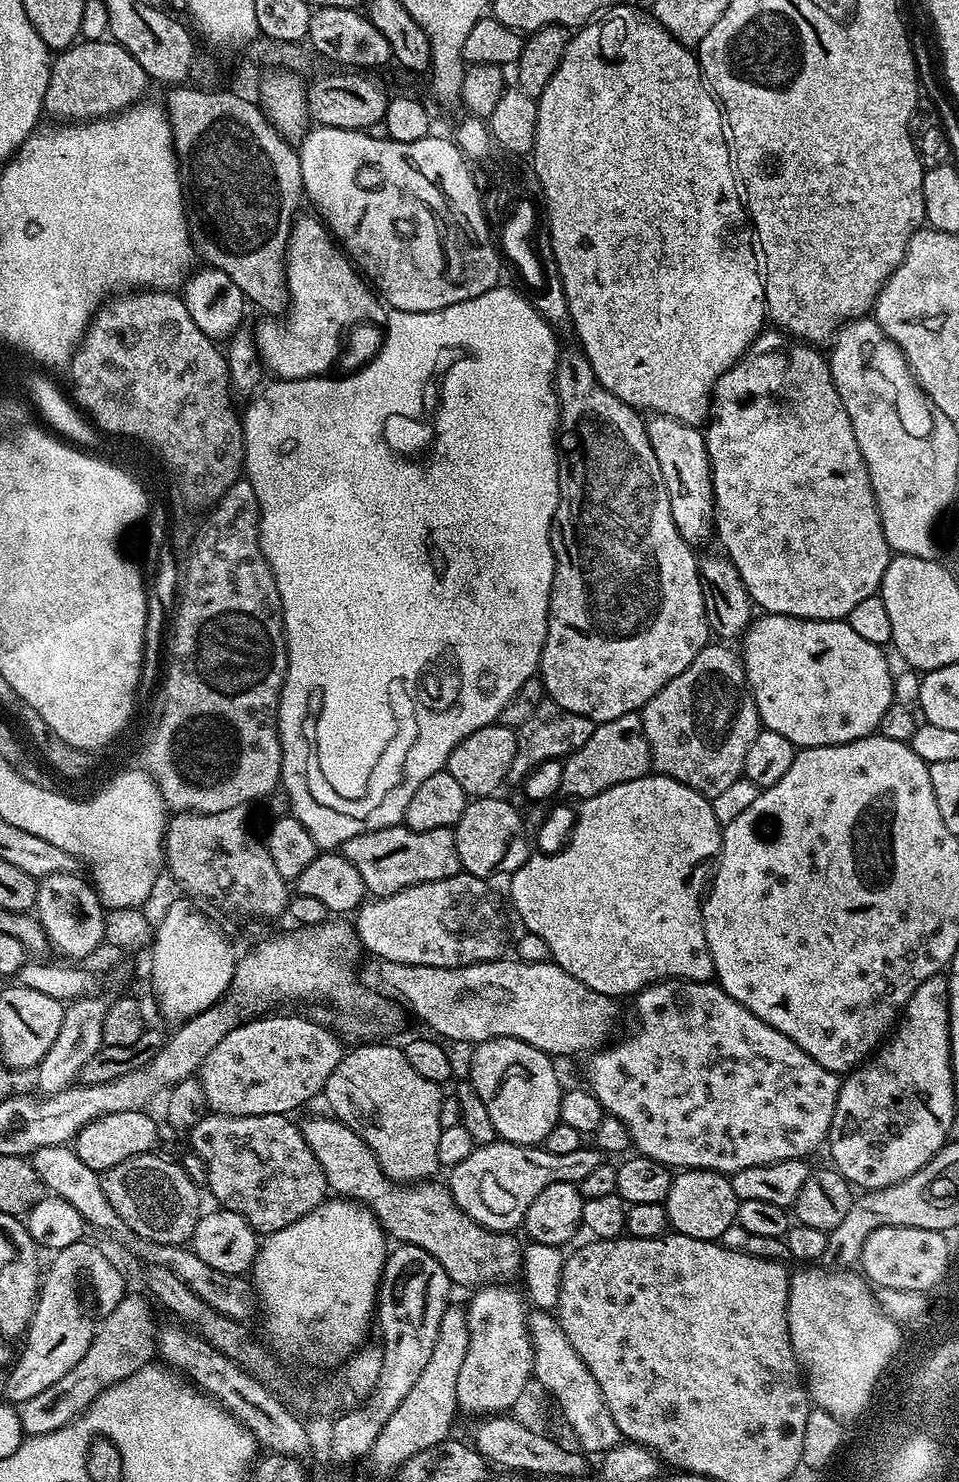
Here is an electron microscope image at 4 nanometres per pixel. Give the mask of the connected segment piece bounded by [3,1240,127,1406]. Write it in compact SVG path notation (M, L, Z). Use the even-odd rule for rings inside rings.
M81 1240L57 1251L49 1268L47 1265L37 1293L36 1308L32 1320L25 1333L22 1352L15 1357L11 1368L7 1371L6 1390L3 1395L13 1405L19 1406L40 1394L46 1387L62 1378L82 1360L93 1341L101 1322L114 1310L118 1302L126 1295L126 1282L113 1262L94 1244Z

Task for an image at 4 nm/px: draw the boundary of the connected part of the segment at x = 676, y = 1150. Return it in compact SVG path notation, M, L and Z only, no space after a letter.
M657 980L641 992L635 993L635 1000L636 1033L626 1037L625 1040L618 1041L617 1044L609 1043L587 1057L589 1060L586 1084L598 1098L605 1113L618 1118L618 1122L626 1126L635 1151L639 1155L659 1164L665 1164L673 1170L701 1168L704 1172L731 1174L740 1170L750 1170L750 1166L766 1166L783 1160L803 1160L811 1157L811 1152L827 1136L829 1139L842 1083L841 1077L837 1073L826 1070L826 1066L818 1066L818 1062L814 1062L814 1058L810 1058L810 1054L806 1054L802 1046L798 1046L790 1038L786 1038L786 1034L762 1022L762 1018L750 1014L746 1006L734 1002L734 998L730 998L730 994L726 994L726 990L722 990L719 984L706 980Z

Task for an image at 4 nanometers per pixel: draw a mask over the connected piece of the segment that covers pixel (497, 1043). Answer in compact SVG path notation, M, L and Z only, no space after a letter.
M503 1036L484 1040L472 1052L470 1083L490 1113L490 1122L501 1140L515 1144L543 1145L545 1138L560 1123L560 1076L553 1057L518 1038Z

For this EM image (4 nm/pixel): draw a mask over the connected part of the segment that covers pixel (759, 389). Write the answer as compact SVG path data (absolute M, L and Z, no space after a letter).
M765 331L753 340L748 351L734 366L730 366L719 376L716 388L712 391L712 399L714 403L706 424L704 441L708 447L708 461L712 467L714 536L717 541L720 539L721 546L725 548L721 549L738 570L748 591L748 597L757 609L768 614L797 616L807 620L845 619L850 610L854 610L854 606L862 602L862 598L870 598L879 593L880 583L886 574L886 566L890 559L890 549L886 542L886 534L882 530L870 474L866 470L862 450L858 450L858 438L854 436L854 426L850 426L850 414L846 414L846 406L842 406L842 398L838 398L838 390L834 386L834 378L830 374L825 353L783 331Z

